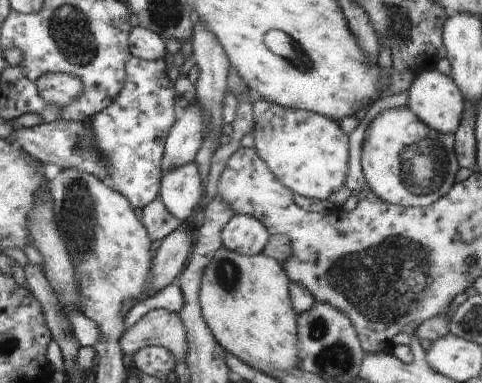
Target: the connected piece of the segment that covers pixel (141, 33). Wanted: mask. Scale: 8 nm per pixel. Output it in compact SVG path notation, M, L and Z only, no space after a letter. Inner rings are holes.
M139 26L130 31L128 46L132 57L148 62L164 59L167 53L166 44L155 32Z

